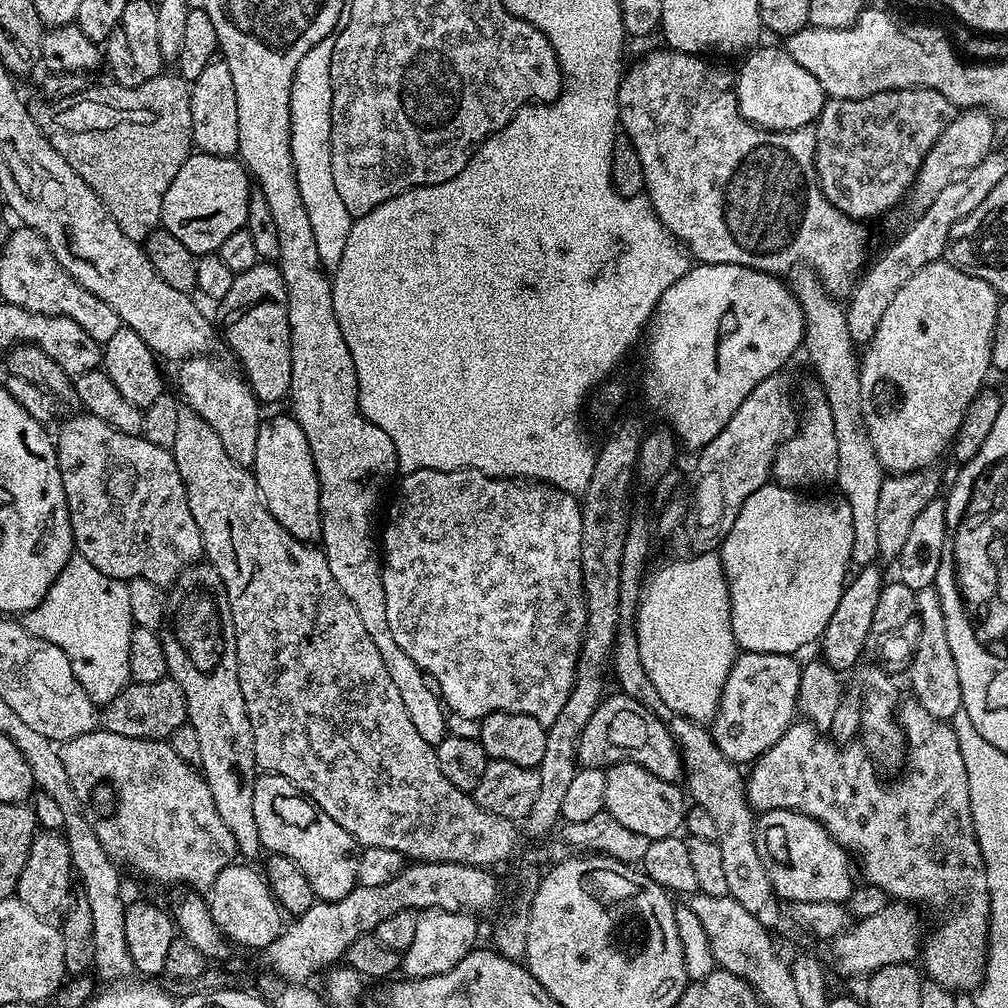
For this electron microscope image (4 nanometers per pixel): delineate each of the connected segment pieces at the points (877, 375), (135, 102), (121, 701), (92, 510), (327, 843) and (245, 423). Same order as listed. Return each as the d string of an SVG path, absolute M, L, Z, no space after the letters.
M943 259L922 266L922 270L918 270L918 274L914 274L914 278L910 278L910 282L906 282L906 286L898 290L898 294L894 294L890 306L886 306L886 314L882 314L882 322L878 322L878 330L874 330L874 338L863 349L864 356L862 352L859 357L862 414L865 418L865 426L868 428L870 442L873 444L874 454L877 455L878 462L885 473L919 472L922 468L931 468L943 452L945 455L949 451L952 441L960 431L960 423L964 421L970 402L979 394L980 389L985 387L987 380L984 379L987 378L988 371L993 371L992 339L1000 301L1001 297L998 293L989 284L982 282L982 278L974 278Z
M167 74L149 76L133 88L127 88L115 82L107 83L100 84L97 88L88 86L83 92L75 93L73 96L53 99L48 102L48 105L41 112L38 112L38 123L42 134L50 142L50 146L54 146L54 150L58 150L58 154L62 154L62 158L66 158L66 162L70 162L70 166L74 166L77 174L88 183L90 190L94 190L94 194L98 194L98 198L106 206L106 210L112 215L114 222L118 222L122 234L126 234L126 238L142 242L156 228L161 227L162 198L166 194L170 182L174 182L174 174L178 174L180 167L187 162L188 157L193 155L194 152L192 119L190 118L190 94L192 89L189 81L179 74L173 74L173 76L167 76Z
M171 677L158 682L129 683L114 699L105 703L102 712L102 726L107 732L136 737L143 740L169 739L178 726L187 721L188 707L181 688Z
M79 415L70 417L54 436L75 551L84 556L90 566L98 566L102 574L115 580L146 580L161 586L175 584L185 568L204 556L204 543L198 522L194 522L194 514L190 514L186 486L171 451L154 446L154 442L145 440L143 435L122 434L122 430L97 416Z
M271 774L257 775L254 786L254 822L258 822L261 849L290 858L306 874L314 894L321 901L346 898L358 884L358 845L356 839L330 814L313 804L289 780Z
M205 354L202 356L192 356L189 360L183 361L179 365L180 368L180 392L179 395L182 397L184 395L184 400L189 409L191 411L197 412L199 416L202 418L206 418L206 422L210 422L210 426L214 426L214 434L218 434L218 438L222 441L222 446L226 446L226 454L230 454L230 458L234 458L234 462L238 462L239 464L250 466L254 462L254 450L258 446L258 430L260 429L262 423L262 415L260 416L260 411L262 411L261 405L258 403L256 399L256 395L252 393L251 388L248 387L247 380L244 379L243 375L237 374L235 371L227 372L226 369L223 368L222 365L219 364L216 360L211 360L213 357L211 355Z

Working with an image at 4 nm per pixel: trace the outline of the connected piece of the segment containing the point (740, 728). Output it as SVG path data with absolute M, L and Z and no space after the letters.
M741 651L732 664L730 674L720 691L720 704L716 708L716 714L710 721L710 731L714 743L726 758L739 766L751 765L770 746L782 738L782 734L794 722L797 715L796 699L798 698L798 686L800 685L801 661L796 661L795 655L770 654L769 652L745 652Z

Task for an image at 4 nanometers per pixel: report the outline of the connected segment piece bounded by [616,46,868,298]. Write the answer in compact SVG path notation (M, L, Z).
M660 46L657 52L648 52L632 69L623 73L620 89L616 95L616 105L620 107L619 127L623 135L630 138L634 150L638 150L638 158L642 158L644 171L644 192L652 203L656 217L664 223L666 231L673 241L679 242L699 263L702 264L737 264L753 268L759 272L788 274L803 262L820 277L825 290L833 298L844 298L856 287L856 281L865 267L864 247L868 244L868 232L861 221L853 220L838 211L820 189L820 179L816 176L814 150L816 149L816 129L809 126L790 130L789 132L771 132L760 128L757 124L749 124L740 113L736 101L736 85L733 73L727 72L720 64L707 64L707 59L691 52L673 52L667 46Z

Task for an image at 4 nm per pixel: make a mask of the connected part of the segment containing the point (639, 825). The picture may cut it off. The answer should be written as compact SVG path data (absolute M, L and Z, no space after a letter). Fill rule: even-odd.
M621 759L606 771L604 811L618 818L622 826L634 830L634 834L642 834L649 841L675 836L681 831L686 811L684 800L686 802L686 796L680 784L654 778L650 770L638 766L633 760Z

